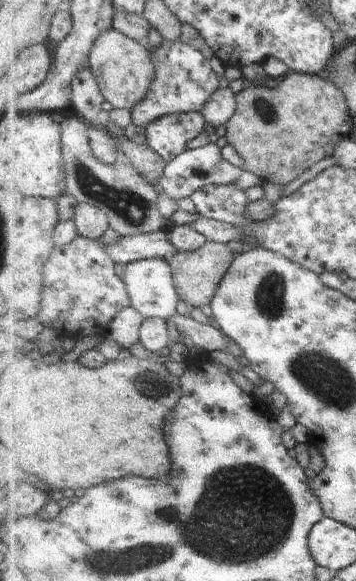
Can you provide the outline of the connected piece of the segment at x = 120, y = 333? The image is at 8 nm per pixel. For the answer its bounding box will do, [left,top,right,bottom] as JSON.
[107,308,144,354]

